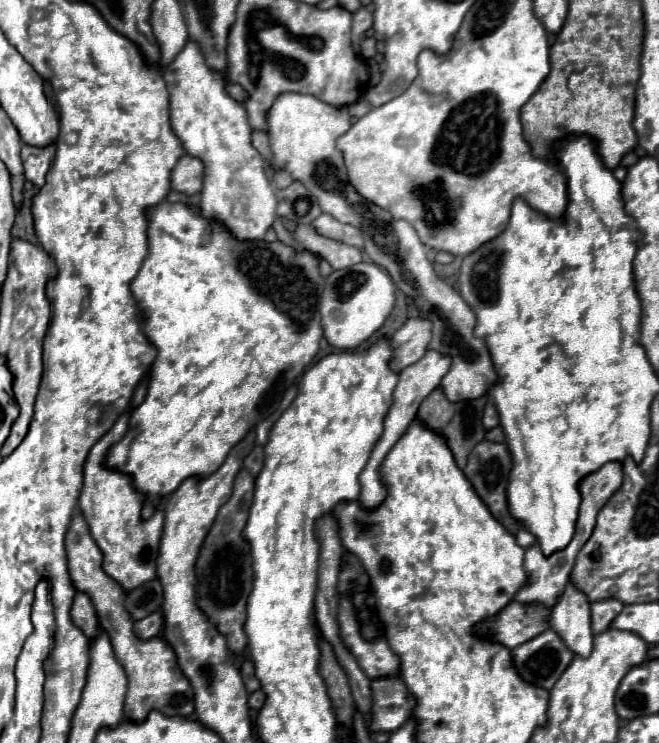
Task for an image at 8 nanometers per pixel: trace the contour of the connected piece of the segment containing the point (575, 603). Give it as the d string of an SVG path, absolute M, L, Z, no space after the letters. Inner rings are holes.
M568 582L558 596L552 608L550 628L560 634L574 654L590 656L594 638L590 630L590 600L574 582Z

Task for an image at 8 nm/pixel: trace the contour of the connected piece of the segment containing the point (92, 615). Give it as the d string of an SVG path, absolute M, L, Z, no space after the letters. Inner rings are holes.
M82 592L76 594L70 616L72 616L72 622L86 634L88 640L94 640L100 634L100 624L98 624L96 610L92 608L92 602L88 600L88 596L84 596Z

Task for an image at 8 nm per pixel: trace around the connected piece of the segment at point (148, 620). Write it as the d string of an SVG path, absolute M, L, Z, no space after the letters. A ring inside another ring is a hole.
M152 612L152 616L146 616L144 620L136 620L134 622L134 632L142 640L148 640L148 638L154 638L154 636L158 636L162 632L162 624L164 624L162 614L160 612Z

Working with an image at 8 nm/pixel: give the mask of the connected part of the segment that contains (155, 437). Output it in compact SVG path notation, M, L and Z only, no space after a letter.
M162 202L156 208L148 210L148 256L138 272L138 276L132 280L132 294L138 300L140 314L144 316L144 334L150 340L150 344L158 350L156 360L150 368L150 378L148 378L148 392L144 402L132 410L130 414L130 424L128 432L124 434L122 440L110 446L104 466L118 470L122 474L128 474L132 478L132 486L144 496L144 506L142 506L142 520L148 520L154 510L188 478L198 478L204 480L212 472L216 472L222 462L226 460L228 452L250 432L254 430L262 420L266 420L270 414L274 414L280 406L280 400L284 392L296 384L296 380L304 374L306 366L312 362L312 358L318 352L318 344L322 338L322 326L320 326L320 296L324 290L324 278L318 272L318 262L310 252L296 252L294 248L284 246L282 242L240 242L236 240L224 226L218 222L206 220L198 214L194 214L190 208L184 204L168 204Z

